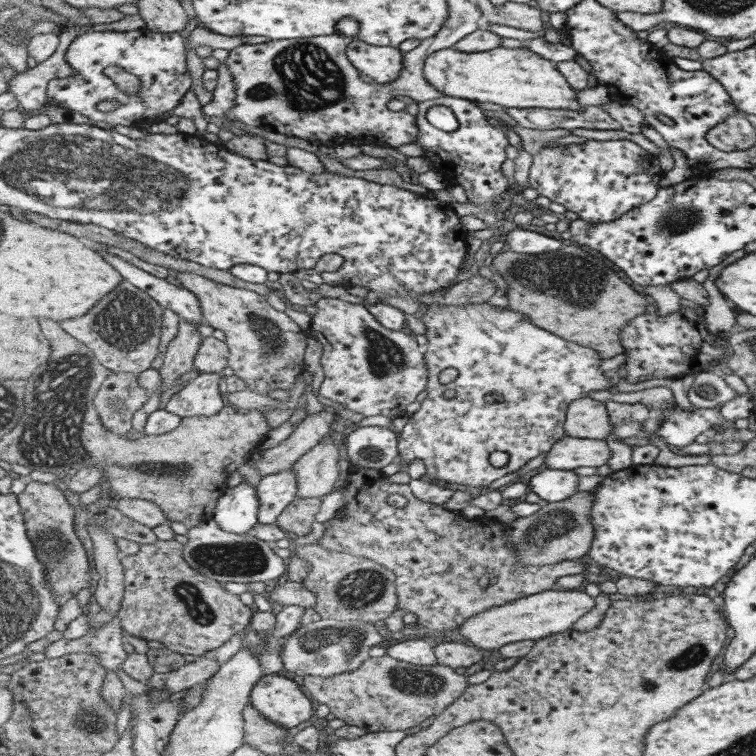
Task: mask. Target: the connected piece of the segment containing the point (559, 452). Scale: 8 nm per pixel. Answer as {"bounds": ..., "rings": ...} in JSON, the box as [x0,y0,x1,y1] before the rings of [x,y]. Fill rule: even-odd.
{"bounds":[545,436,612,469],"rings":[[[567,436],[553,445],[545,455],[545,469],[597,468],[607,465],[612,453],[606,440]]]}

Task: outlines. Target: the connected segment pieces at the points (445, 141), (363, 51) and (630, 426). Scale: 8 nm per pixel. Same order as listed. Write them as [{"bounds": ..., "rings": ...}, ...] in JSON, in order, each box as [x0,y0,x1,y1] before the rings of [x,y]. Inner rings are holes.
[{"bounds":[415,96,511,212],"rings":[[[443,96],[435,100],[421,101],[418,107],[417,117],[421,134],[415,143],[423,148],[423,154],[431,161],[433,169],[442,173],[446,178],[447,187],[450,184],[461,186],[467,194],[469,203],[505,212],[507,204],[503,202],[503,196],[509,192],[511,187],[509,186],[511,180],[501,172],[501,166],[507,160],[505,148],[509,146],[507,134],[504,134],[505,130],[498,127],[494,123],[493,116],[479,108],[477,102],[472,100]],[[441,105],[455,112],[460,124],[457,130],[445,132],[429,122],[429,108]]]},{"bounds":[348,38,405,84],"rings":[[[359,38],[349,44],[348,57],[358,71],[379,84],[391,84],[405,70],[405,53],[400,48],[373,46]]]},{"bounds":[604,401,651,438],"rings":[[[604,401],[611,416],[614,438],[633,438],[645,432],[645,422],[651,418],[651,408],[647,404],[626,404]]]}]

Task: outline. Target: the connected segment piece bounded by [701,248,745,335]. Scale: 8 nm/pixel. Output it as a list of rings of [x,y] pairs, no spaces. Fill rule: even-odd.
[[[744,248],[731,253],[721,263],[709,268],[707,278],[701,283],[709,300],[709,303],[701,309],[701,316],[704,328],[711,333],[727,335],[736,325],[736,314],[732,312],[727,300],[717,291],[714,280],[724,266],[733,264],[744,255]]]

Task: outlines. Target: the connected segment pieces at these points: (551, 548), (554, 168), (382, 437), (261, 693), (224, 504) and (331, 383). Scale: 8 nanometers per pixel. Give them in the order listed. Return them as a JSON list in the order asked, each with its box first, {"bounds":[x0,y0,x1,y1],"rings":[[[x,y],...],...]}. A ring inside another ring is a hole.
[{"bounds":[507,491,595,566],"rings":[[[579,491],[575,496],[567,498],[563,502],[545,503],[543,508],[528,517],[515,519],[507,525],[509,539],[511,543],[517,547],[519,553],[519,562],[523,565],[545,566],[553,563],[559,563],[567,559],[580,559],[589,553],[593,546],[593,538],[595,538],[595,525],[593,525],[593,499],[595,493],[591,491]]]},{"bounds":[529,139,663,226],"rings":[[[625,139],[597,141],[587,140],[583,143],[571,143],[567,148],[545,147],[534,155],[530,170],[529,187],[551,202],[563,205],[576,213],[581,220],[597,226],[622,218],[627,212],[639,209],[652,202],[660,193],[659,184],[663,178],[657,155],[651,155],[639,144]]]},{"bounds":[346,426,400,470],"rings":[[[383,426],[355,428],[346,438],[350,462],[362,468],[381,470],[398,459],[400,436]]]},{"bounds":[251,673,313,729],"rings":[[[286,673],[265,675],[255,686],[251,702],[270,722],[285,729],[295,728],[313,716],[311,700]]]},{"bounds":[213,482,261,534],"rings":[[[243,482],[219,498],[213,512],[215,521],[224,531],[243,534],[251,533],[259,523],[261,512],[260,494],[251,482]]]},{"bounds":[310,297,428,416],"rings":[[[321,297],[316,305],[318,312],[312,317],[310,335],[323,346],[320,362],[325,377],[319,389],[321,400],[338,402],[350,412],[365,416],[405,414],[404,408],[428,388],[424,347],[417,344],[414,335],[382,326],[368,306],[330,297]]]}]

